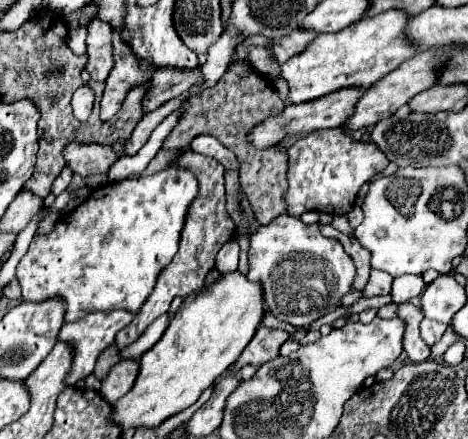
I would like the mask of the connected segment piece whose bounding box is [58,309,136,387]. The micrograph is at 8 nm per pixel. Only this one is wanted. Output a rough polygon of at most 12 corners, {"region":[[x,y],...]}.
{"region":[[88,313],[66,323],[60,339],[74,345],[72,387],[136,313]]}

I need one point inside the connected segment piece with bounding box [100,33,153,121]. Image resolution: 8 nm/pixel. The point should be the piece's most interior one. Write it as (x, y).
(126, 73)

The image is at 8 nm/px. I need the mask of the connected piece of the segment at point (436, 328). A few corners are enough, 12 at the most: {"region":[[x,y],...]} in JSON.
{"region":[[422,319],[420,337],[432,347],[442,337],[444,323]]}

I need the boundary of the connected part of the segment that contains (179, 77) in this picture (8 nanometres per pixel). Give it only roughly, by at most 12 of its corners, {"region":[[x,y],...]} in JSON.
{"region":[[156,69],[144,111],[202,85],[196,69]]}

